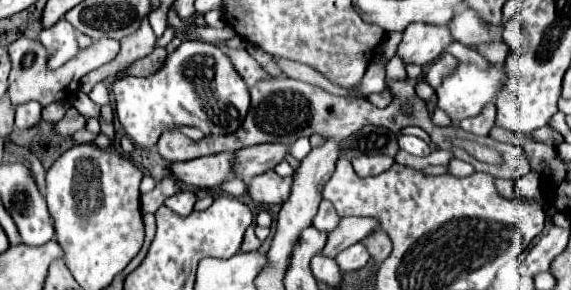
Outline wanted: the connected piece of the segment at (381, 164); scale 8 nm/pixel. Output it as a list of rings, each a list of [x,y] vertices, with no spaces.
[[[361,155],[361,157],[351,159],[351,163],[359,177],[369,177],[369,175],[379,175],[379,173],[391,169],[391,165],[395,161],[387,155]]]

